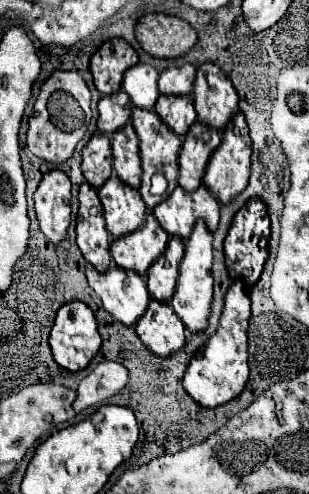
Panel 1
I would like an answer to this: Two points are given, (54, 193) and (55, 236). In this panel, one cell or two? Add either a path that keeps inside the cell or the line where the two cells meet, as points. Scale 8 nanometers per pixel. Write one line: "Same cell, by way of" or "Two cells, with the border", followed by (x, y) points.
Same cell, by way of (46, 219), (51, 235)

